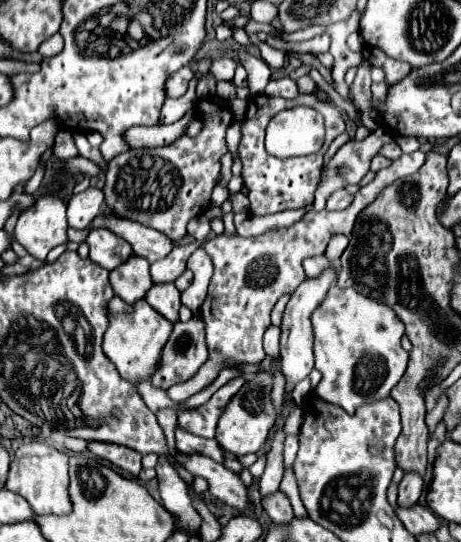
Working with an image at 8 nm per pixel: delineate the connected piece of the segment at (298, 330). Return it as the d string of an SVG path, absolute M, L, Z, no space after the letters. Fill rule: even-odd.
M334 265L332 269L328 269L322 277L318 279L306 279L290 297L284 317L282 317L282 335L280 335L280 361L282 361L282 373L286 379L286 389L284 389L284 403L290 405L292 403L292 389L296 387L296 383L300 383L302 379L306 379L310 375L310 371L314 369L314 355L312 355L312 327L310 327L310 315L312 311L318 307L318 303L322 303L322 299L326 297L328 287L336 281L336 269L338 265Z

